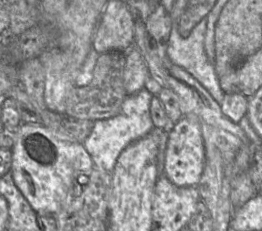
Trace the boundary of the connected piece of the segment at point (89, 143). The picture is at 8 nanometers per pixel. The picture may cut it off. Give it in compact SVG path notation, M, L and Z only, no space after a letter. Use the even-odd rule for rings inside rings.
M145 88L126 97L118 115L93 121L93 127L88 137L83 141L84 148L88 151L95 168L112 173L121 152L131 143L146 136L155 129L151 114L150 104L153 95Z

